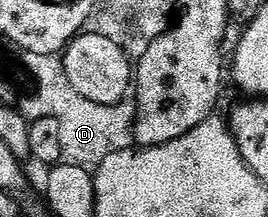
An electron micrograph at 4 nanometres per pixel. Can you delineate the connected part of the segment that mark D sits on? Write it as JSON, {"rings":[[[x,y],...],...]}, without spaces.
{"rings":[[[25,52],[24,65],[29,75],[34,79],[34,91],[26,97],[21,96],[18,101],[18,110],[30,123],[42,117],[54,116],[61,126],[60,145],[62,156],[67,163],[76,163],[82,167],[96,167],[111,152],[127,151],[135,144],[135,121],[137,107],[135,100],[128,97],[115,107],[95,105],[85,99],[70,85],[65,75],[64,60],[60,55]]]}

